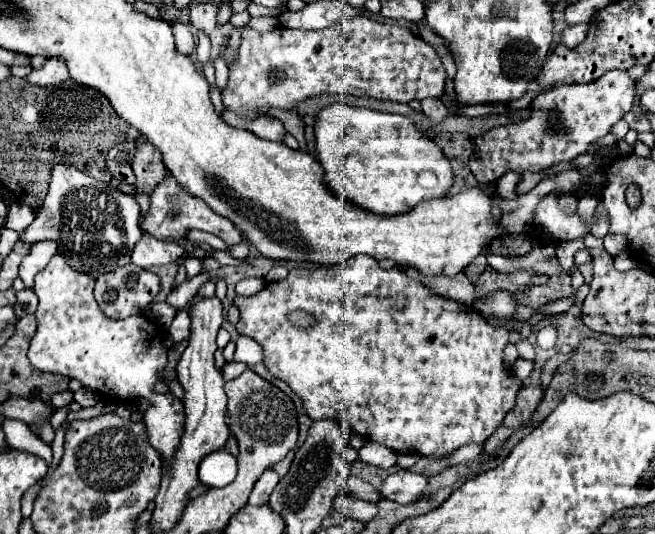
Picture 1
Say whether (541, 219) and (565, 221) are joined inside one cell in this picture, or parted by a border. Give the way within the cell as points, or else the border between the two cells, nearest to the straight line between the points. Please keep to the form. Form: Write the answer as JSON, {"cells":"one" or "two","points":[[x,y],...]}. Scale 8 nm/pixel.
{"cells":"one","points":[[553,217]]}

